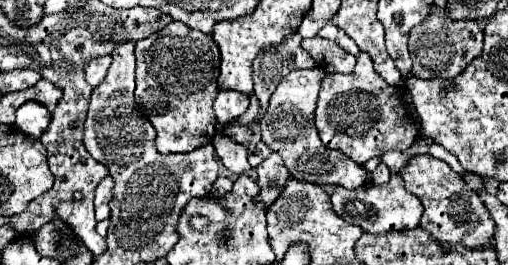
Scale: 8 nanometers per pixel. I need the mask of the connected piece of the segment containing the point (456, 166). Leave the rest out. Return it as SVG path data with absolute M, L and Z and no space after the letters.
M433 144L433 146L431 146L431 156L447 162L447 164L449 164L457 174L461 174L461 176L467 172L467 170L457 162L457 158L453 158L453 154L449 154L449 152L447 152L443 146L439 146L439 144Z

